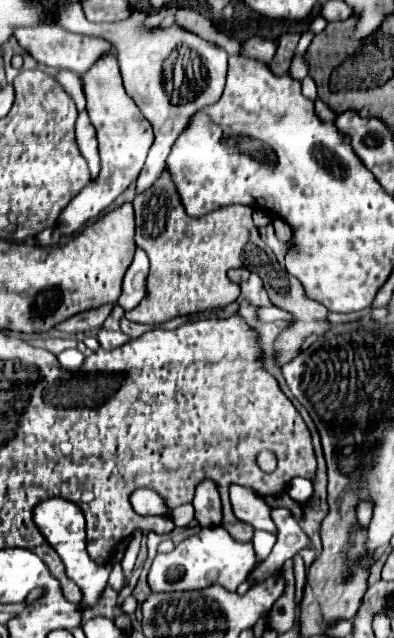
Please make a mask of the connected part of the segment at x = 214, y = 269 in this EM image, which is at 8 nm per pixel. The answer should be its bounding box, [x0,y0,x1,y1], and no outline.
[131,172,271,326]

